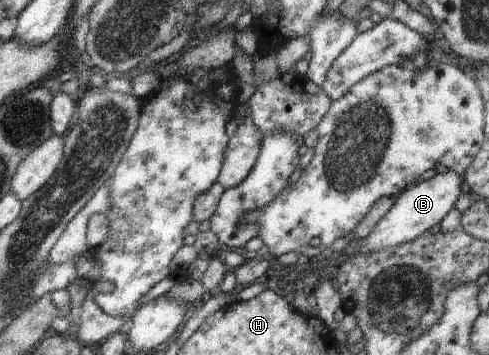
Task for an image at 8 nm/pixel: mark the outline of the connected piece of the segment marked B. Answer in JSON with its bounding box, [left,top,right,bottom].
[349,170,465,255]

